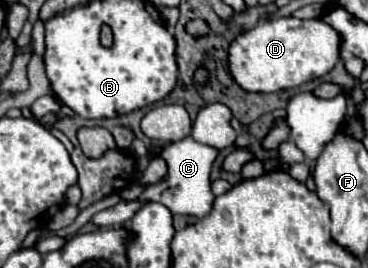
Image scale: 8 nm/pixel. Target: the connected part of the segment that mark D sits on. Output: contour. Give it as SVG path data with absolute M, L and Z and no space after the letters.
M274 18L244 32L232 42L230 68L234 80L248 92L280 92L328 74L340 60L340 34L324 20Z

